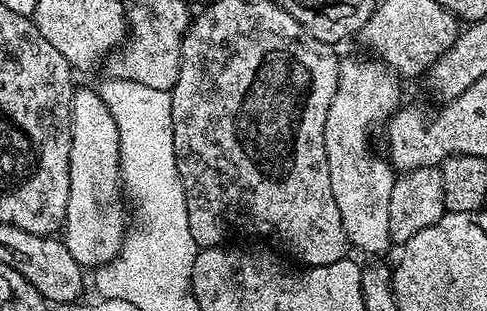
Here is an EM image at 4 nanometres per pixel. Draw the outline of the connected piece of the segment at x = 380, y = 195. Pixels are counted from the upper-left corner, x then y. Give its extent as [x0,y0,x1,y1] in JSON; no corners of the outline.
[324,61,399,253]

